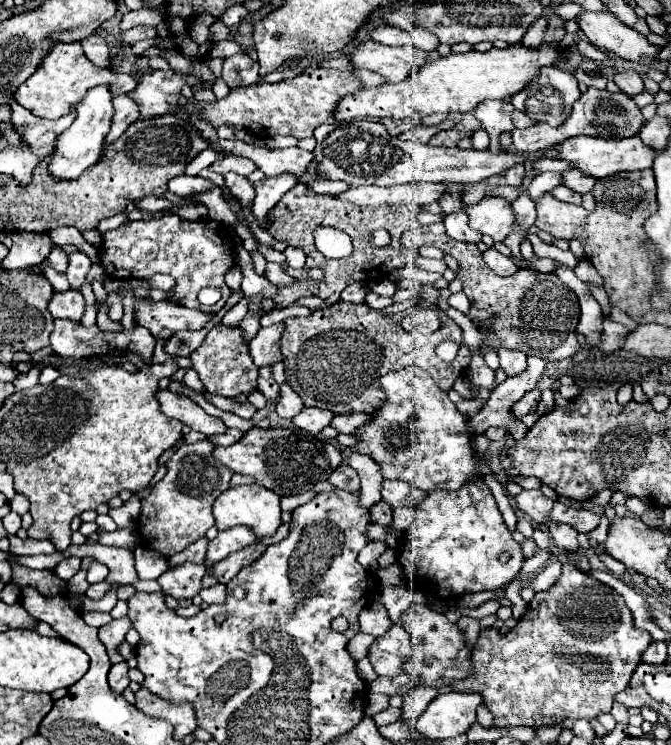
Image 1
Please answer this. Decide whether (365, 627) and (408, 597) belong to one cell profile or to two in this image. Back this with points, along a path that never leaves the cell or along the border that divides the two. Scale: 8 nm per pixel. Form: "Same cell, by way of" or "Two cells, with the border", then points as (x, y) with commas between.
Two cells, with the border (376, 601), (382, 602), (384, 604), (384, 607), (386, 607), (386, 609), (388, 610), (388, 615), (390, 616), (390, 619), (394, 623)

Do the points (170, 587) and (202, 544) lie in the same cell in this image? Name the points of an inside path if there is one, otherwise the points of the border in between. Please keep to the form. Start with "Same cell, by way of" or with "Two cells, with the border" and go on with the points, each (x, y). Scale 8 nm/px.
Two cells, with the border (171, 566), (178, 566), (179, 564), (184, 564), (187, 562), (205, 564)

